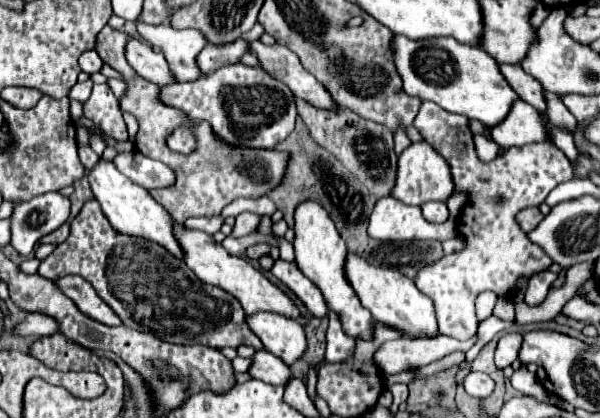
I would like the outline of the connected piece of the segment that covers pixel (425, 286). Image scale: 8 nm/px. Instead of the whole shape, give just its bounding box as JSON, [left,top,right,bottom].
[415,102,573,340]

